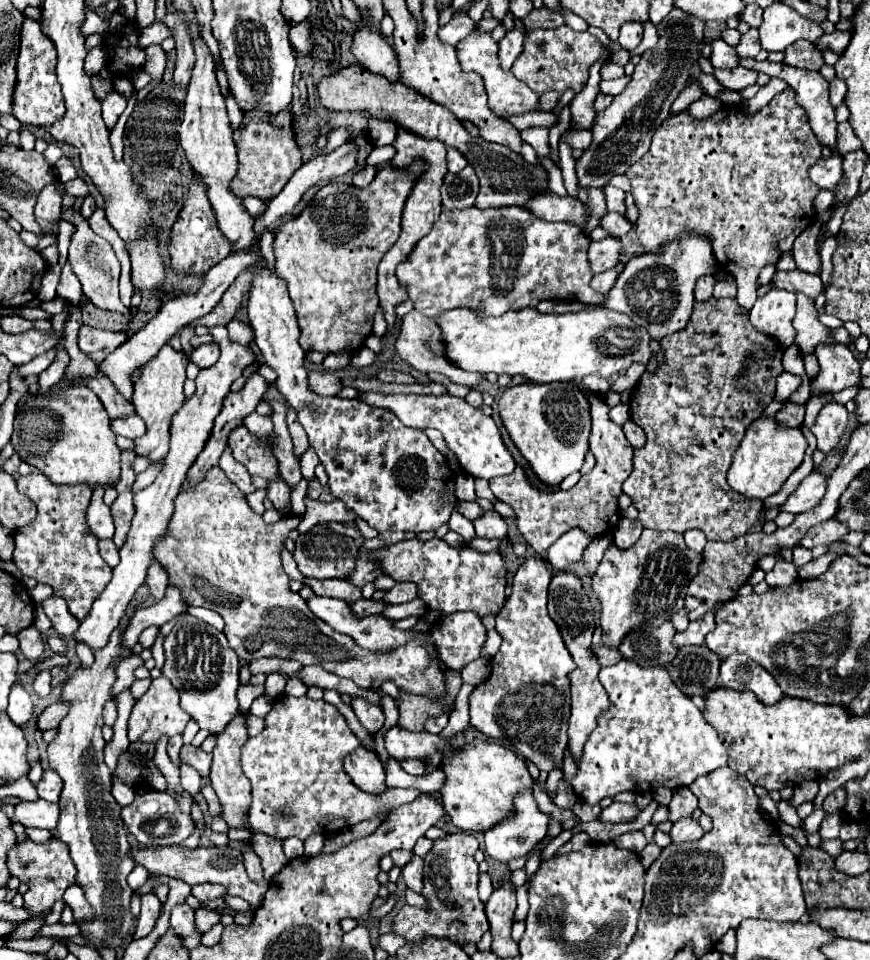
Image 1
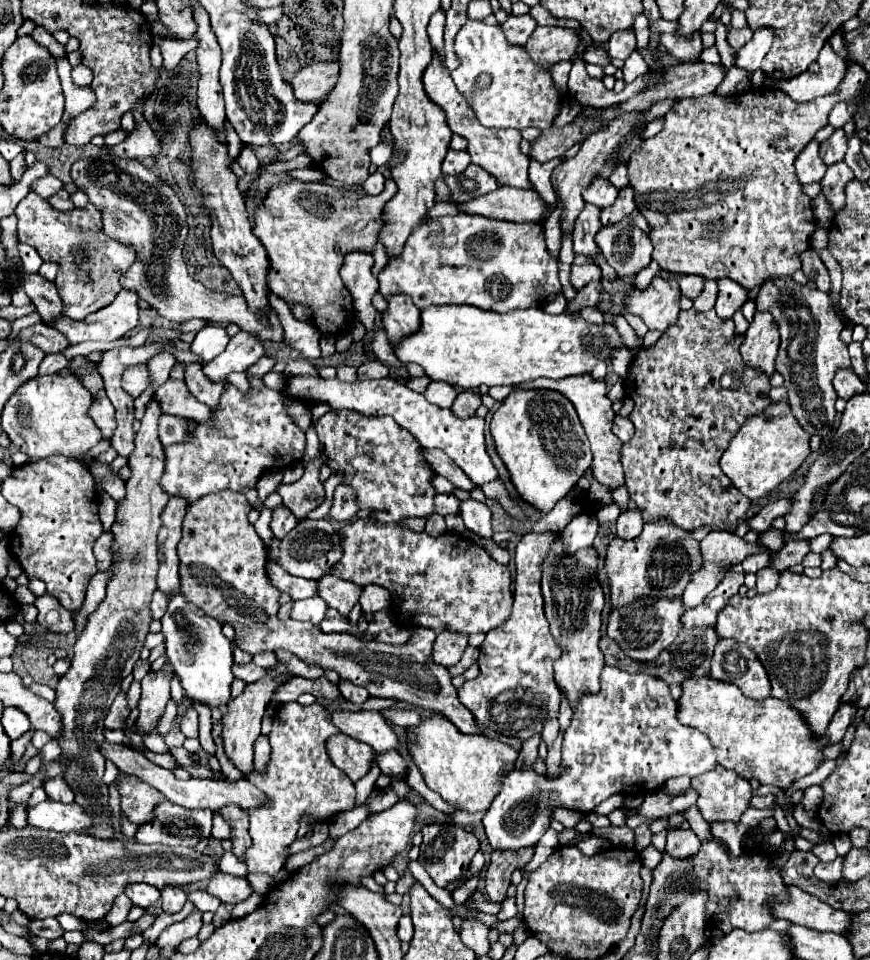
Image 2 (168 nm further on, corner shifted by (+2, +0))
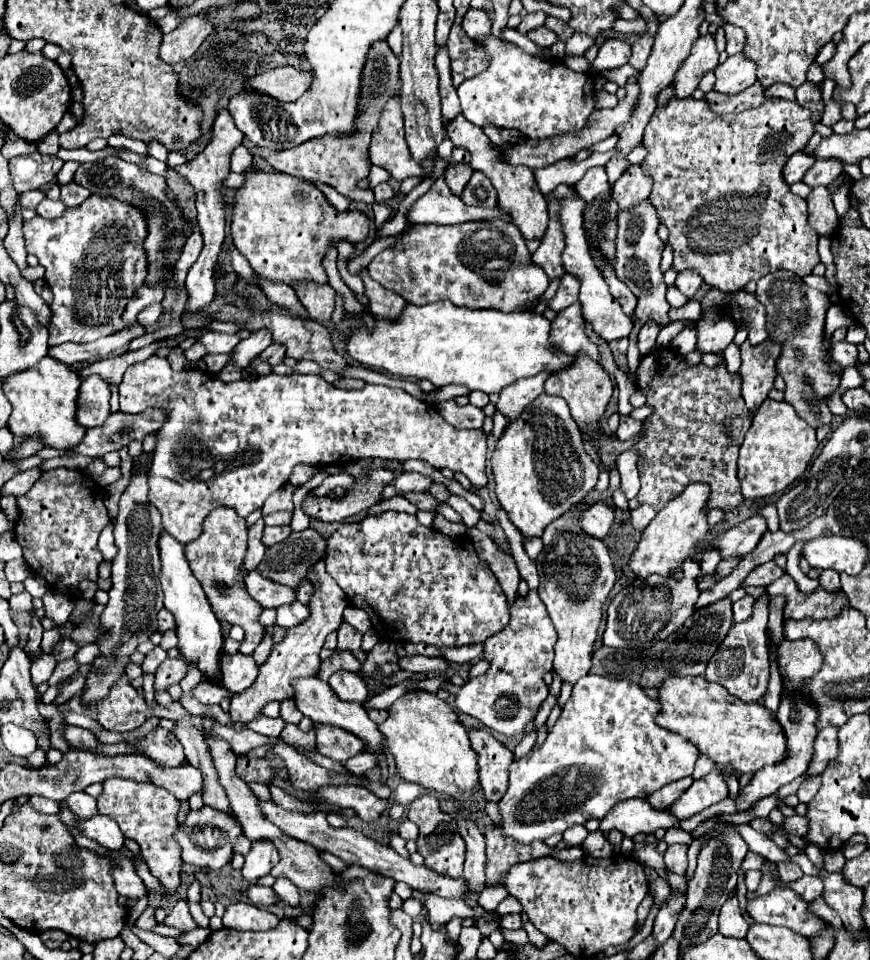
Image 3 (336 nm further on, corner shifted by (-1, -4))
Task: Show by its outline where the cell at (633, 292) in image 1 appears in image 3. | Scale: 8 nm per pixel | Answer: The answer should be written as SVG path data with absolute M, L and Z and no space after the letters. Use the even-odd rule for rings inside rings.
M645 324L645 328L639 330L637 336L637 346L639 346L639 354L647 356L649 352L655 350L655 338L659 334L661 328L657 328L657 324Z

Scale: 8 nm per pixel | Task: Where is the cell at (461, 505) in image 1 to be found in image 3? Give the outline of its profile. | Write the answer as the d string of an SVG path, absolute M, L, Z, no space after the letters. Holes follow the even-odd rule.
M407 492L407 494L403 494L403 498L407 498L409 502L413 502L419 510L429 510L429 512L435 512L437 500L435 500L429 492Z

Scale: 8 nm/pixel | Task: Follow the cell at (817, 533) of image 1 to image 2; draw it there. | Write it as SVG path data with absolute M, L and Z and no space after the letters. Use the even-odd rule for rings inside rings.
M788 540L784 542L784 548L770 560L770 566L778 568L778 572L784 572L786 568L800 564L808 552L810 552L810 540Z

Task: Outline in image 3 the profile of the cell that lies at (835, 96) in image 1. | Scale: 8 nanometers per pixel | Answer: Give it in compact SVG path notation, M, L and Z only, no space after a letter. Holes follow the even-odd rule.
M805 82L805 84L801 84L801 88L797 88L797 102L799 104L805 100L819 100L819 98L821 98L821 92L811 82Z

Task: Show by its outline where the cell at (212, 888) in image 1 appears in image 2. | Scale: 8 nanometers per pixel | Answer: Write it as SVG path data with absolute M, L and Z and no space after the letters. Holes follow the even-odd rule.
M216 872L214 878L208 882L206 892L220 898L224 904L238 904L252 894L252 888L246 878L236 878L224 872Z

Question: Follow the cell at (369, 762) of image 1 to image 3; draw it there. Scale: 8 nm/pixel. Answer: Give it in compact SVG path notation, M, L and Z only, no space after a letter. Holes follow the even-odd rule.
M315 724L313 728L317 752L335 762L343 764L345 760L363 752L363 742L351 732L345 732L343 728L333 728L331 724Z

